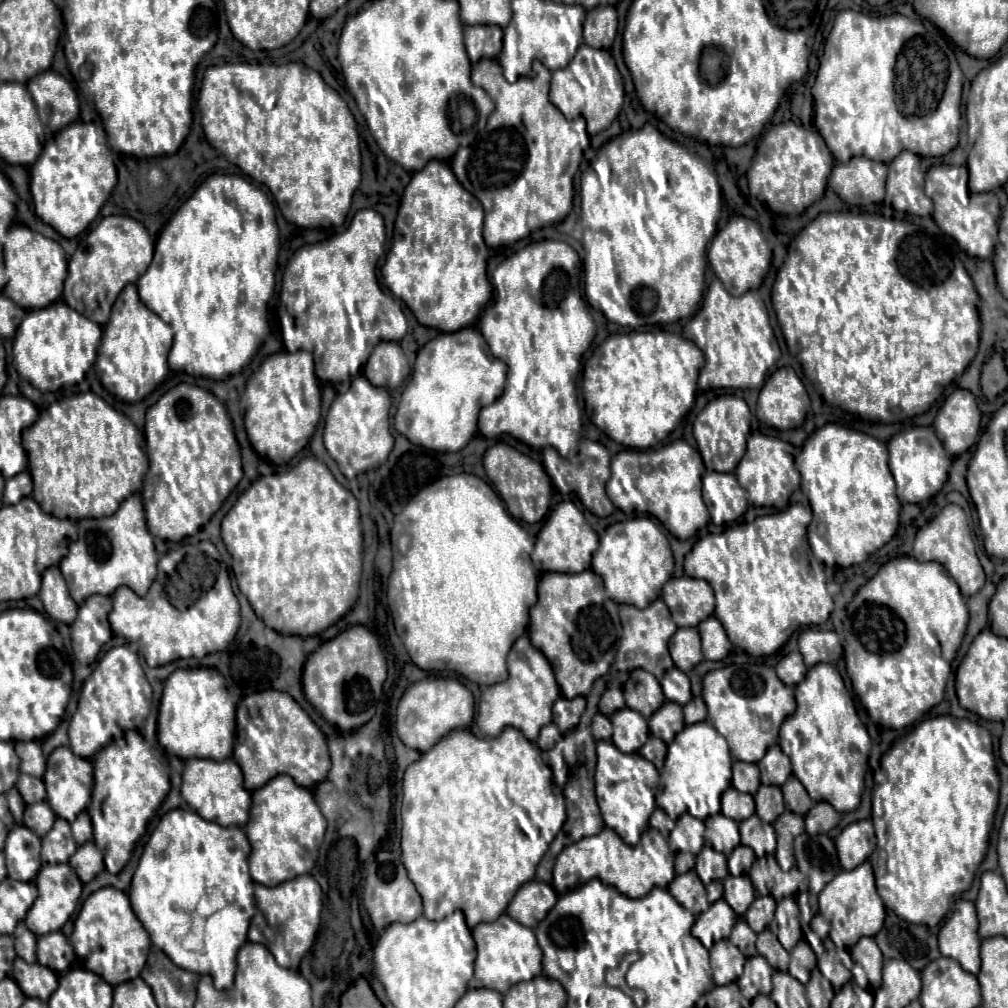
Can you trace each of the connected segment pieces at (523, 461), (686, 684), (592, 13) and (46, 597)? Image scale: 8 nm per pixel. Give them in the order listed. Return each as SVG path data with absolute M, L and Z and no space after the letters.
M496 444L484 454L484 470L514 518L524 520L528 524L534 524L544 518L550 508L552 482L540 462L534 462L530 456L520 454L508 444Z
M670 668L664 678L660 680L662 684L662 690L664 690L664 696L666 700L670 702L676 702L676 704L686 704L690 698L692 698L692 692L690 692L690 680L688 676L678 670L678 668Z
M598 6L588 10L584 22L584 42L592 48L608 50L616 38L618 16L614 6Z
M50 566L42 576L42 588L40 588L40 600L44 604L46 614L52 620L72 624L78 612L76 602L68 594L68 586L60 574L58 566Z

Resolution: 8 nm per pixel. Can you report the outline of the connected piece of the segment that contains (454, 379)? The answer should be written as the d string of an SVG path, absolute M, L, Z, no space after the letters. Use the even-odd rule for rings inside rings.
M462 328L452 334L440 334L420 348L414 374L402 392L402 400L394 414L394 428L404 434L412 444L418 444L436 452L458 452L478 432L478 415L482 406L492 404L504 392L508 366L502 360L494 360L482 334L474 328Z

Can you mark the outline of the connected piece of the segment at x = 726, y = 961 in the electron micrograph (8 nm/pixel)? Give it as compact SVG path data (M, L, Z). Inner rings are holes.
M728 940L716 942L716 946L709 950L709 955L715 985L722 986L738 980L746 958L736 946L732 946L732 942Z

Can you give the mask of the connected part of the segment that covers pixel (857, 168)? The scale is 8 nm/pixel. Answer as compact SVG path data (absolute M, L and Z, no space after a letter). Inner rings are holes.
M860 156L852 158L846 164L836 164L830 174L828 186L852 206L878 204L884 200L886 172L886 164Z

